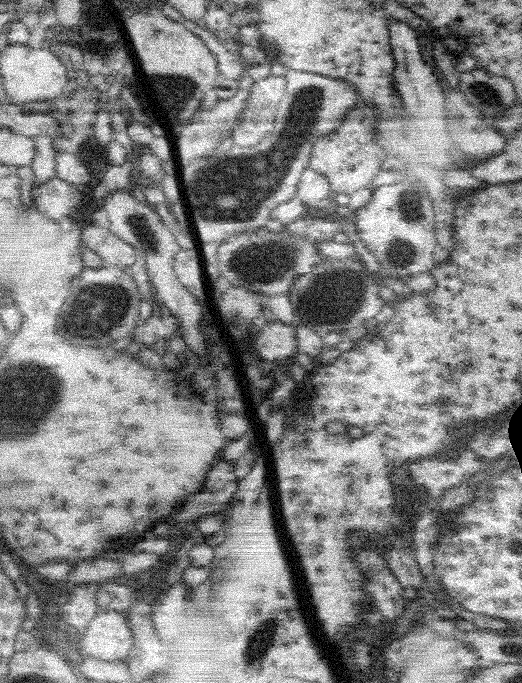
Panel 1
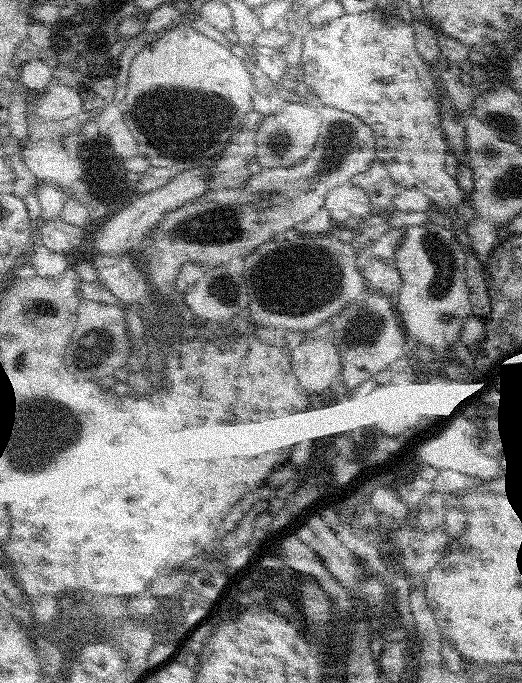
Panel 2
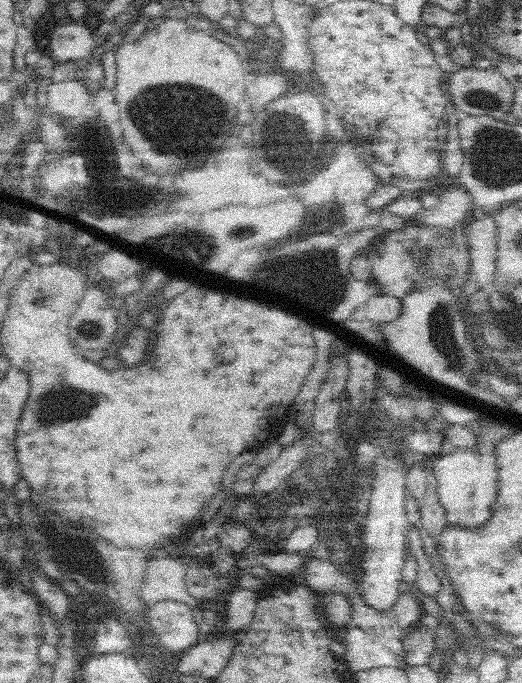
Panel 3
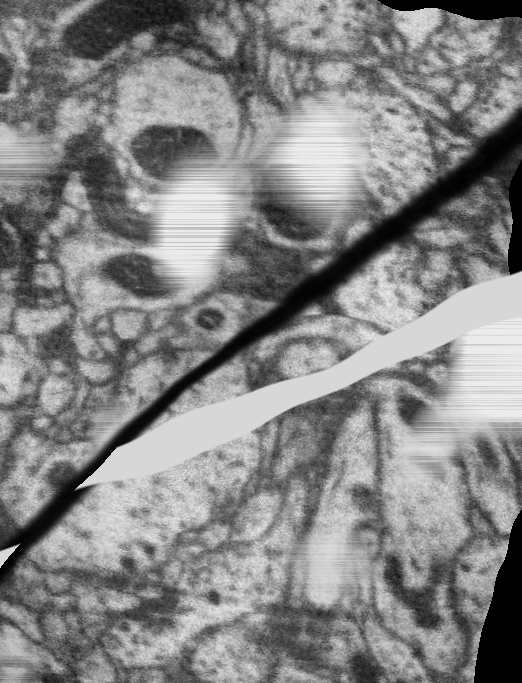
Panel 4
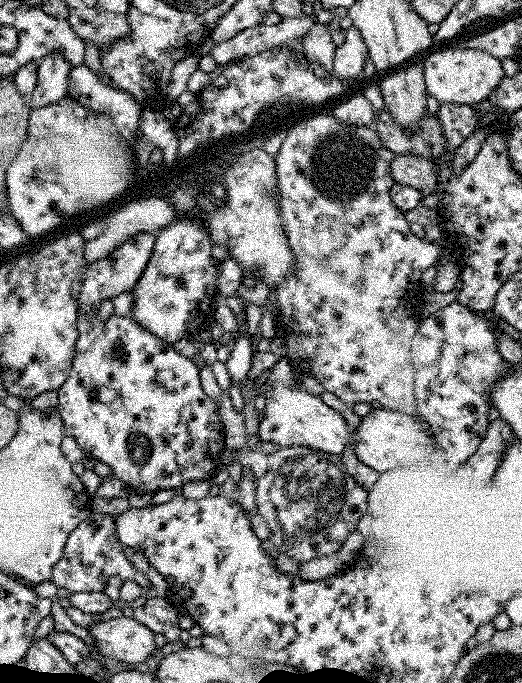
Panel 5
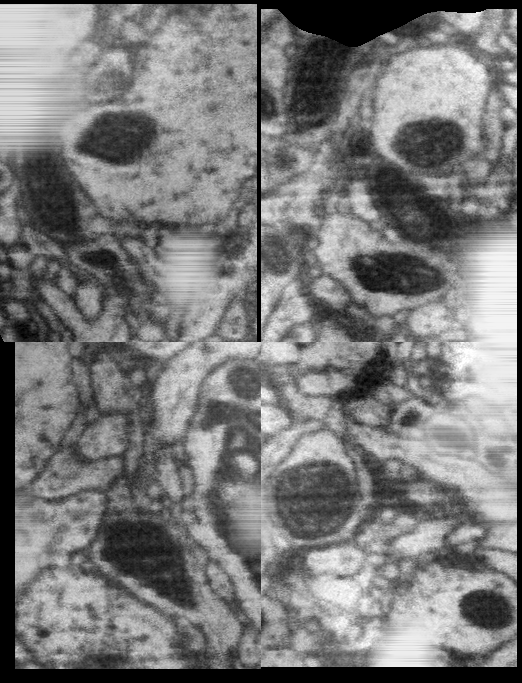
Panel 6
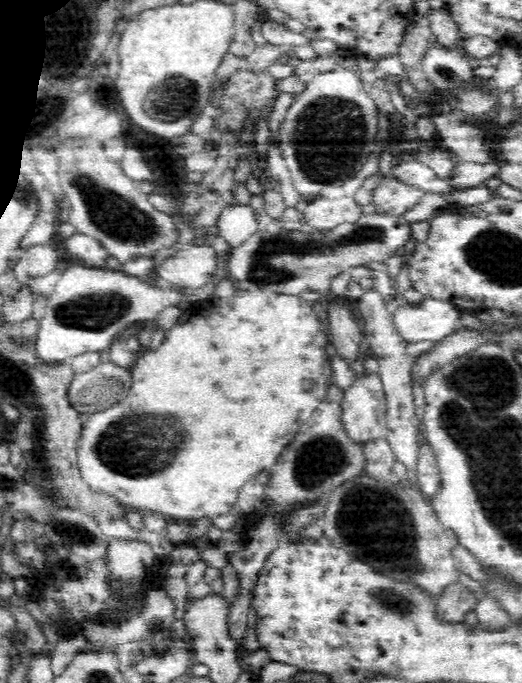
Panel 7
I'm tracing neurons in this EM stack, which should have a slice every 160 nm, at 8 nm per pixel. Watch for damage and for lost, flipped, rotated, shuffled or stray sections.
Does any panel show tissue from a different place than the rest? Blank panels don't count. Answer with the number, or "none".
5

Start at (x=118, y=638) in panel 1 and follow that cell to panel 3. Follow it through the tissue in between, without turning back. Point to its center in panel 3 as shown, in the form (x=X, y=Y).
(x=116, y=680)

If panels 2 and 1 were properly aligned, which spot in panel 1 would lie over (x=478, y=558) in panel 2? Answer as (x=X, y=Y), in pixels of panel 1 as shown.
(x=467, y=521)

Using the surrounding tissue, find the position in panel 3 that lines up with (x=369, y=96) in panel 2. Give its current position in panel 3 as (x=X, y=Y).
(x=366, y=86)

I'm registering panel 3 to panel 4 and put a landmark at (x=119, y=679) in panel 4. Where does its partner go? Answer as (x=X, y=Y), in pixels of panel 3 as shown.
(x=188, y=619)

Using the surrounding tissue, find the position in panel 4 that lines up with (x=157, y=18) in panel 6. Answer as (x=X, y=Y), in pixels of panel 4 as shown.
(x=124, y=362)

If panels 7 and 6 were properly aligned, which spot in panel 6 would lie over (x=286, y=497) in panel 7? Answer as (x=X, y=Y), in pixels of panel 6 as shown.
(x=41, y=512)

